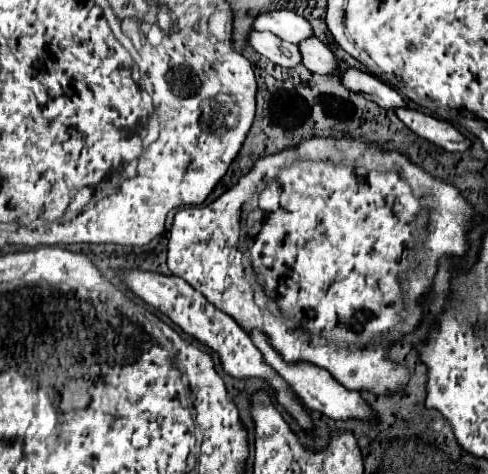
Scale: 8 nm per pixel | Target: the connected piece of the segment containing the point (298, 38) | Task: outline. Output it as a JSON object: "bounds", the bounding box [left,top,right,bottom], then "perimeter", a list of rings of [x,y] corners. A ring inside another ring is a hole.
{"bounds":[254,10,314,44],"perimeter":[[[276,10],[276,12],[266,12],[260,14],[254,22],[256,30],[268,30],[276,34],[278,38],[300,44],[302,40],[308,40],[314,36],[310,22],[304,16],[298,16],[296,12],[290,10]]]}

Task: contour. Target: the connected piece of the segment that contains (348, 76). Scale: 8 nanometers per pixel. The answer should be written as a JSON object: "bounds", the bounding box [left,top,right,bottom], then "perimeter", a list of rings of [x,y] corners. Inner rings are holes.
{"bounds":[340,68,408,110],"perimeter":[[[350,68],[350,70],[344,70],[340,76],[346,88],[350,88],[356,94],[366,96],[368,100],[376,102],[380,108],[398,110],[398,108],[408,106],[404,96],[400,96],[392,86],[388,86],[386,82],[382,82],[378,76],[370,72],[360,72],[356,68]]]}

